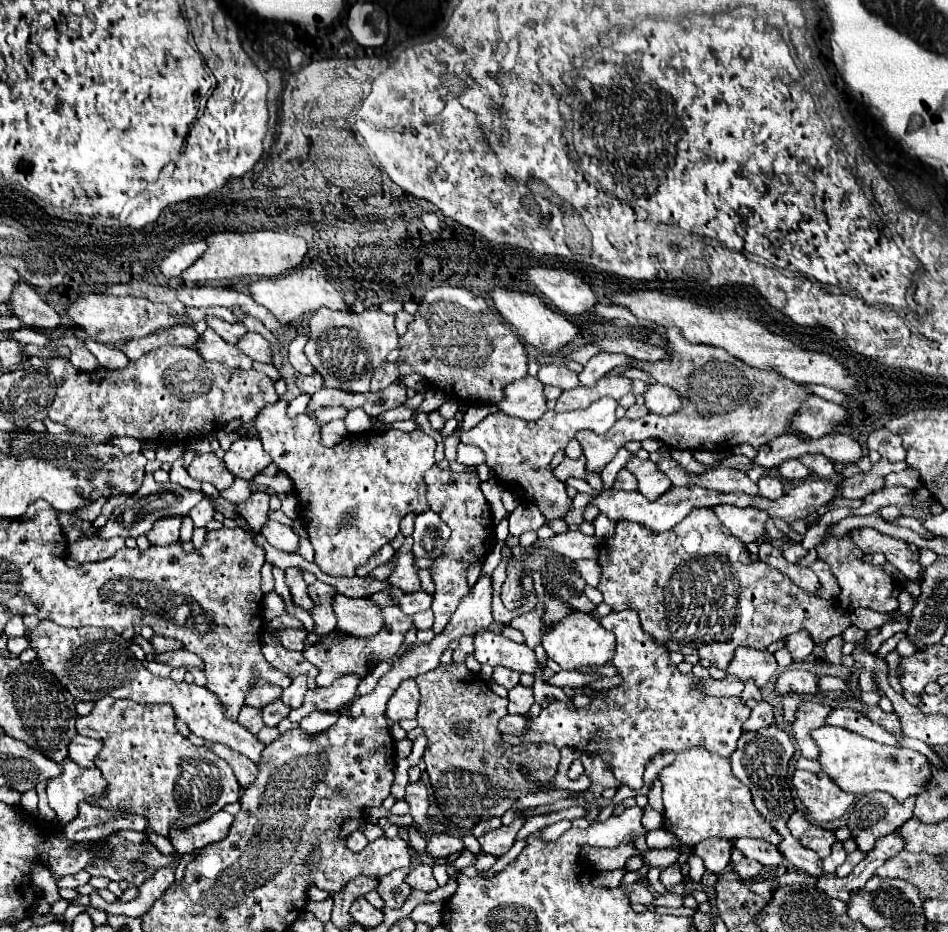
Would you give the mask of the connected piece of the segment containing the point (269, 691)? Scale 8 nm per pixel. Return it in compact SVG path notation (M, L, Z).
M256 682L254 688L250 690L250 694L246 696L246 704L254 706L254 708L264 708L266 704L280 700L282 696L282 688L266 684L266 682Z

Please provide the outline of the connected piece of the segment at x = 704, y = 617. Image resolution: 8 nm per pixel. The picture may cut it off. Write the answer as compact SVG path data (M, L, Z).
M694 508L680 524L666 532L652 532L638 522L618 520L614 536L604 542L602 550L604 556L598 560L602 572L598 590L602 592L604 602L612 606L614 612L636 610L644 632L666 646L666 650L682 654L690 654L692 650L720 670L726 668L738 646L766 650L782 636L800 630L806 630L814 644L826 644L852 624L848 612L840 610L832 600L806 596L806 592L786 580L782 572L762 562L752 562L746 546L722 528L714 516L714 508Z

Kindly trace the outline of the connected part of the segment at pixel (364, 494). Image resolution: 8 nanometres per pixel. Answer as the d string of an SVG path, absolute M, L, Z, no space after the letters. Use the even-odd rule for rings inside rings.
M284 400L262 406L254 420L256 434L262 440L266 452L276 462L276 466L284 470L294 482L294 492L300 502L300 516L302 522L306 524L310 542L316 552L314 560L320 566L320 570L330 576L354 576L356 566L364 564L384 544L392 542L392 538L398 532L400 520L408 512L422 514L428 510L424 472L436 464L434 460L436 440L420 430L416 432L388 430L382 434L348 436L340 444L328 448L322 444L320 426L314 422L310 414L290 418L286 414L286 408L288 404Z

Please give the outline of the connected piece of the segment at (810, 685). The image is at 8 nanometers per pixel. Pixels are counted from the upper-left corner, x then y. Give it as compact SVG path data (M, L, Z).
M788 668L776 680L776 690L780 694L796 692L796 694L816 694L818 692L818 676L810 670Z

